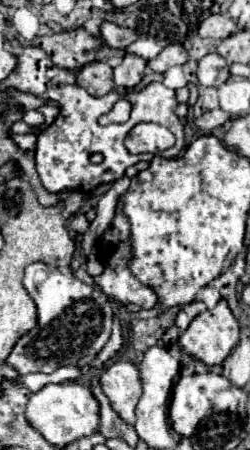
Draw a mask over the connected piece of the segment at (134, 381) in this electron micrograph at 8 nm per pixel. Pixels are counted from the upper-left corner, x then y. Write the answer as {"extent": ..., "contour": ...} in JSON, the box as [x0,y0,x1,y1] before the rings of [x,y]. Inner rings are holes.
{"extent":[101,362,141,426],"contour":[[[113,362],[101,376],[101,388],[119,418],[133,426],[135,406],[141,398],[141,380],[137,366],[131,362]]]}

